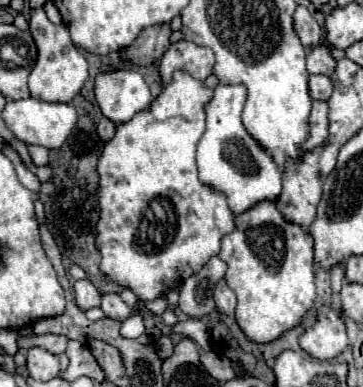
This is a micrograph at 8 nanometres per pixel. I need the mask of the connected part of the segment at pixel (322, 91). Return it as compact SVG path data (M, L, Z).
M311 75L309 77L309 93L313 99L327 101L333 93L333 81L327 75Z

